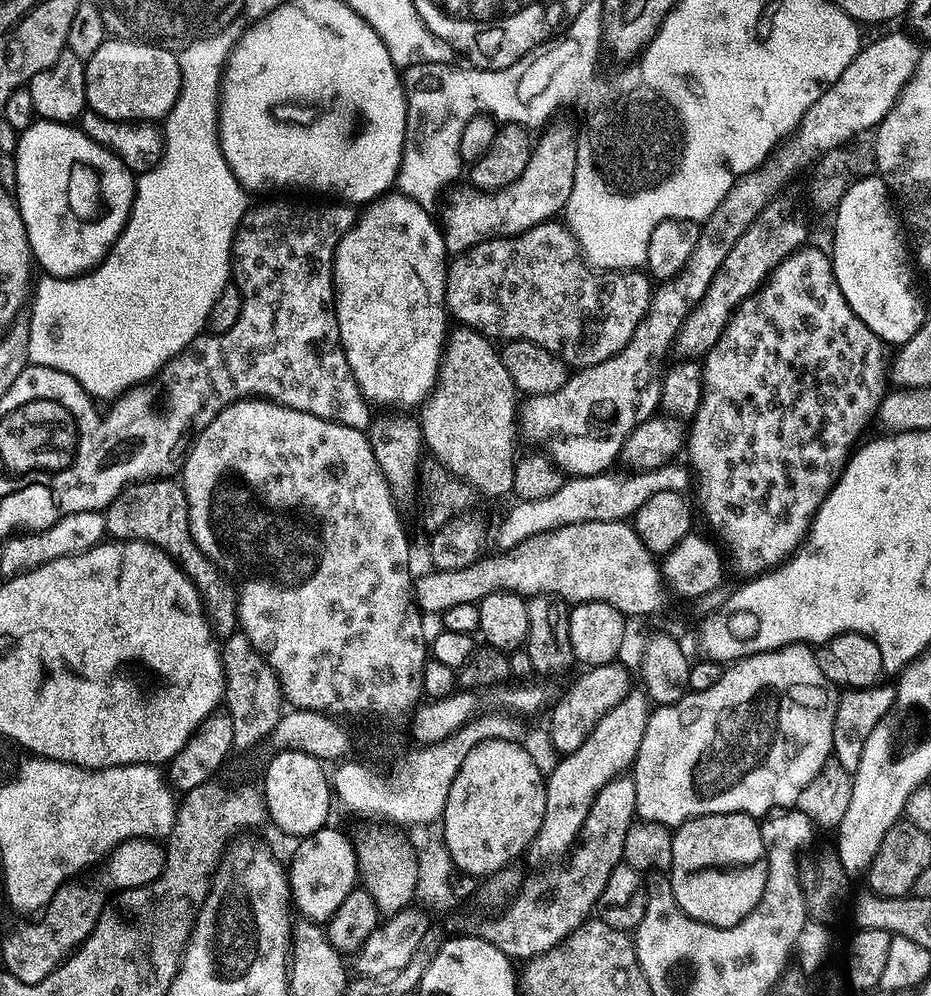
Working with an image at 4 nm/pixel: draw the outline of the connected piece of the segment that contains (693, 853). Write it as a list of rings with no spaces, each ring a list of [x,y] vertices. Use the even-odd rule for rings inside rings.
[[[744,812],[693,816],[672,832],[672,896],[677,908],[698,922],[719,928],[742,922],[758,906],[767,873],[757,817]]]

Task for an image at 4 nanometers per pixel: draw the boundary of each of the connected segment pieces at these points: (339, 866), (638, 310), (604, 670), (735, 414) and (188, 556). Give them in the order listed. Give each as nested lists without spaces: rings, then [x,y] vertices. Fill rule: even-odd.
[[[325,826],[317,830],[314,834],[303,837],[296,848],[296,853],[292,856],[292,865],[287,865],[286,875],[290,889],[290,900],[300,911],[299,915],[303,919],[312,921],[313,924],[321,926],[327,925],[328,919],[342,906],[346,894],[350,894],[358,884],[357,849],[352,849],[352,844],[333,826]]]
[[[550,219],[545,224],[534,226],[517,236],[499,236],[496,240],[483,240],[480,244],[475,244],[473,248],[467,248],[465,252],[459,253],[448,265],[444,303],[453,321],[473,328],[475,332],[480,332],[493,341],[529,340],[538,346],[542,346],[547,352],[554,352],[557,359],[561,360],[569,369],[579,370],[594,366],[598,362],[606,362],[606,358],[618,354],[618,350],[622,350],[628,345],[634,330],[638,330],[638,322],[642,322],[642,318],[650,306],[653,291],[653,281],[643,271],[604,270],[599,272],[591,267],[588,261],[584,259],[580,246],[576,242],[576,237],[572,235],[567,223]]]
[[[620,662],[598,664],[584,670],[580,678],[565,692],[564,697],[552,708],[552,725],[547,725],[549,738],[557,753],[567,754],[578,750],[582,742],[602,722],[602,718],[625,696],[628,691],[628,672]]]
[[[805,246],[787,256],[761,284],[759,292],[753,292],[736,308],[716,345],[703,357],[704,393],[695,416],[690,420],[686,452],[687,455],[692,455],[691,467],[694,470],[696,467],[700,474],[700,504],[704,507],[704,516],[724,535],[736,556],[736,564],[742,571],[748,572],[747,574],[767,572],[783,564],[804,543],[813,516],[843,472],[848,457],[857,447],[856,435],[859,434],[860,427],[871,415],[873,417],[877,413],[880,401],[885,395],[886,387],[882,384],[882,374],[884,372],[885,375],[886,372],[886,360],[884,364],[883,350],[885,351],[882,342],[857,319],[838,291],[836,279],[832,274],[831,259],[825,253],[823,256],[818,249]]]
[[[156,478],[156,486],[150,486],[148,490],[142,490],[144,494],[130,494],[136,496],[136,500],[120,502],[120,504],[109,504],[106,509],[107,535],[112,538],[131,538],[138,540],[138,534],[142,534],[142,540],[152,544],[152,538],[158,538],[162,546],[168,546],[169,552],[178,554],[175,562],[188,562],[188,566],[181,566],[184,573],[193,580],[198,578],[198,586],[202,586],[200,594],[206,594],[204,610],[211,624],[213,633],[223,638],[237,631],[240,623],[240,593],[237,585],[226,575],[217,561],[204,562],[206,554],[198,554],[198,542],[194,542],[194,550],[190,544],[192,534],[186,534],[190,530],[188,521],[188,500],[184,497],[184,489],[179,483],[176,484],[172,478]]]

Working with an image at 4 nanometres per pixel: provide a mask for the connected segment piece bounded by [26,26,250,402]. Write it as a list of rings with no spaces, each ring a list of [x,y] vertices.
[[[229,26],[222,29],[220,32],[216,32],[213,36],[207,36],[201,40],[195,40],[187,44],[185,48],[179,49],[176,61],[180,67],[180,93],[178,98],[174,102],[174,106],[168,111],[168,115],[164,117],[162,121],[162,135],[164,138],[164,148],[160,155],[160,161],[156,163],[150,170],[139,173],[135,177],[135,192],[132,198],[132,208],[129,210],[127,220],[124,223],[124,228],[121,229],[111,248],[105,254],[103,260],[100,261],[94,268],[87,272],[81,272],[79,276],[50,276],[47,274],[41,275],[41,280],[37,279],[34,284],[34,291],[30,296],[30,309],[32,308],[32,317],[26,320],[28,325],[28,359],[33,364],[38,366],[46,366],[50,370],[62,370],[62,374],[70,374],[70,378],[77,380],[79,384],[84,387],[89,396],[98,399],[106,399],[109,401],[115,401],[117,398],[123,396],[125,393],[132,391],[137,386],[143,385],[148,382],[148,379],[159,377],[160,373],[164,371],[164,367],[170,363],[170,361],[176,359],[176,355],[187,346],[187,344],[201,335],[208,327],[208,319],[210,318],[210,309],[214,306],[214,301],[218,299],[218,294],[222,294],[222,290],[230,283],[230,277],[232,276],[232,244],[236,241],[236,231],[238,226],[242,222],[245,212],[250,207],[250,196],[246,189],[238,182],[238,178],[234,178],[234,174],[230,170],[230,166],[226,162],[226,158],[222,154],[222,146],[220,145],[220,81],[224,78],[224,68],[228,64],[228,56],[232,52],[232,47],[236,45],[237,40],[240,38],[241,29],[236,26]]]

